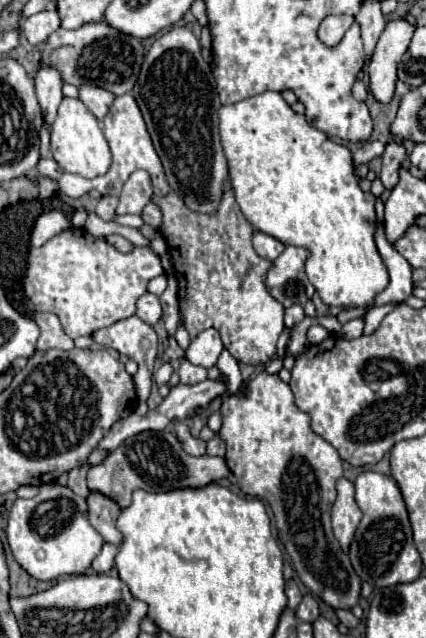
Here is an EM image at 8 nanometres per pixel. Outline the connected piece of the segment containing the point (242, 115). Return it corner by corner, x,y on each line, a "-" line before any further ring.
264,91
238,101
232,107
222,107
220,139
236,203
252,227
272,235
284,245
296,245
310,251
312,267
306,267
306,275
328,307
340,305
346,309
370,309
376,295
386,289
388,277
386,265
374,243
376,197
358,187
350,151
344,145
330,141
322,131
312,129
306,123
306,117
294,113
284,103
282,94
276,91

